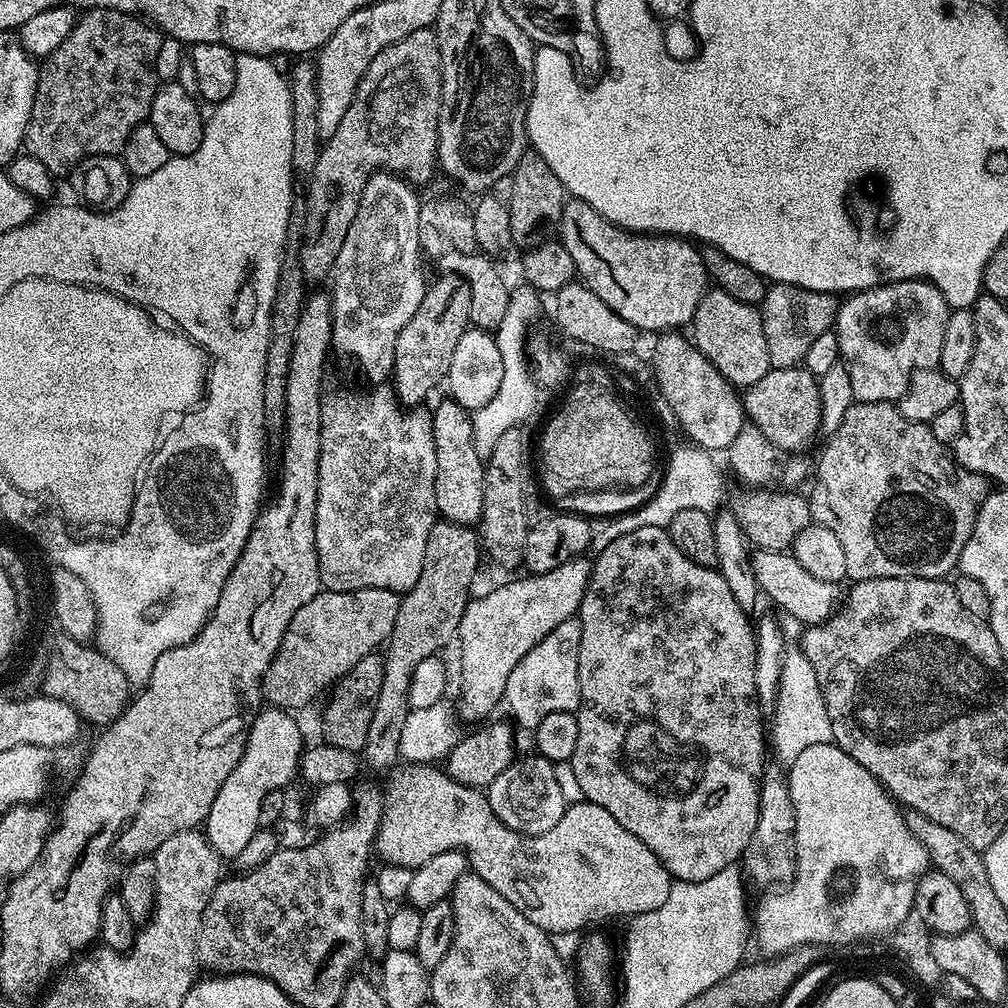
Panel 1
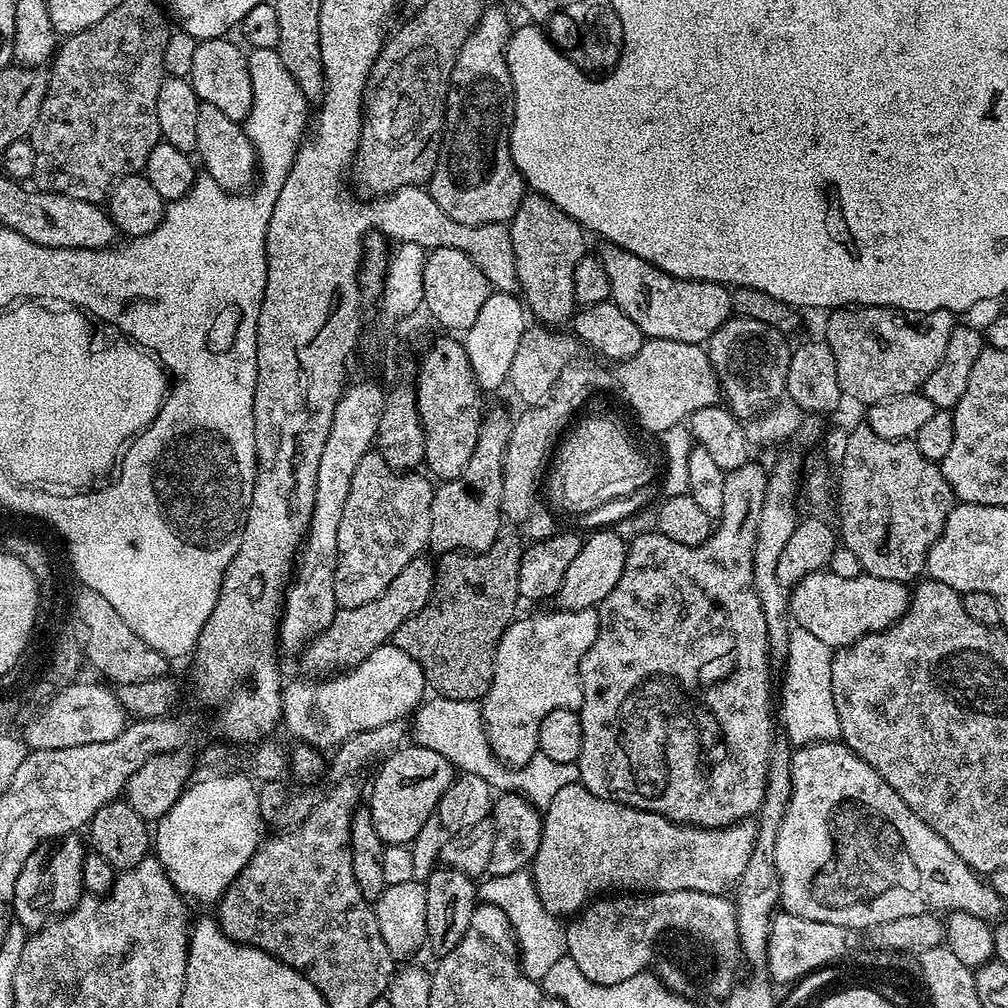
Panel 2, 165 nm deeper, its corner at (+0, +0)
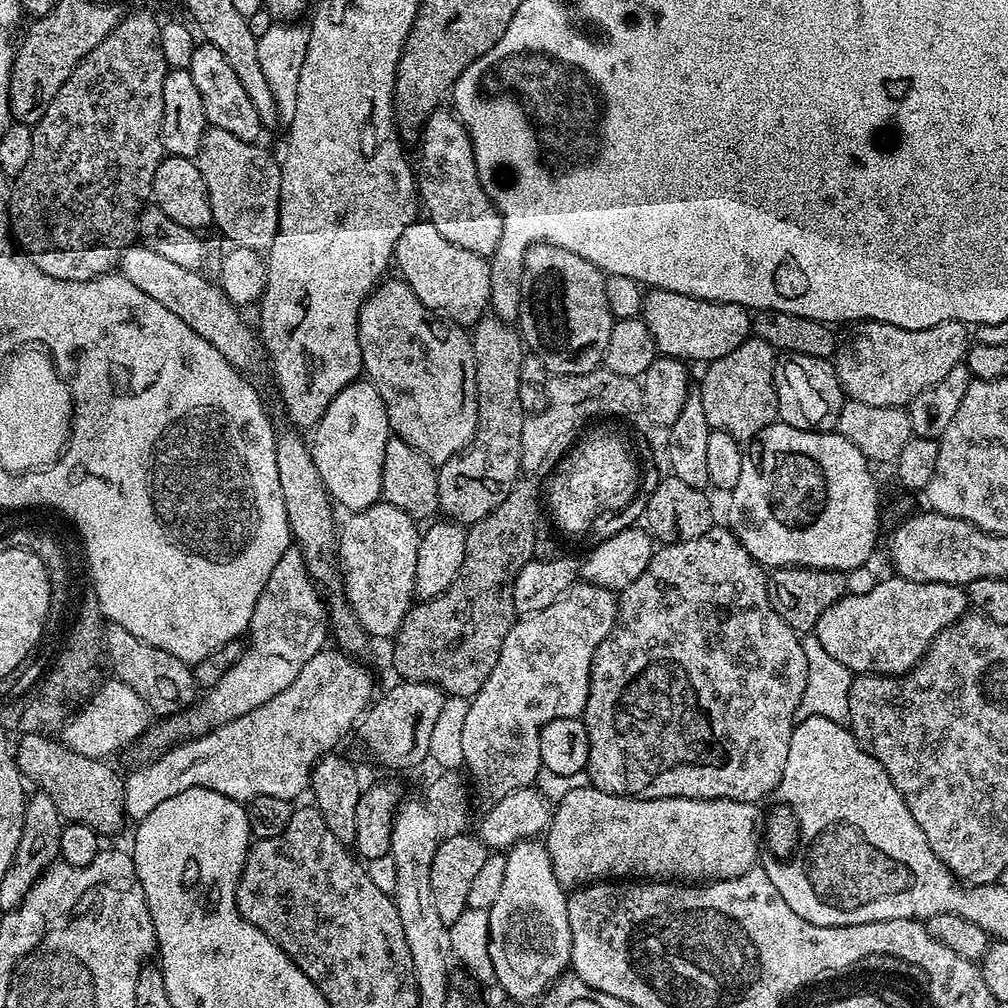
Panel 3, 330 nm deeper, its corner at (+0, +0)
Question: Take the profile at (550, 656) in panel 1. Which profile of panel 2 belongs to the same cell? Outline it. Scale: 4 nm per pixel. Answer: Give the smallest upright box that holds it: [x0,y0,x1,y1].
[480,608,600,768]

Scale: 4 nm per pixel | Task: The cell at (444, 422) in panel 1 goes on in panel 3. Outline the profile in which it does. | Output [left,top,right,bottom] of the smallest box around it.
[360,279,478,466]

